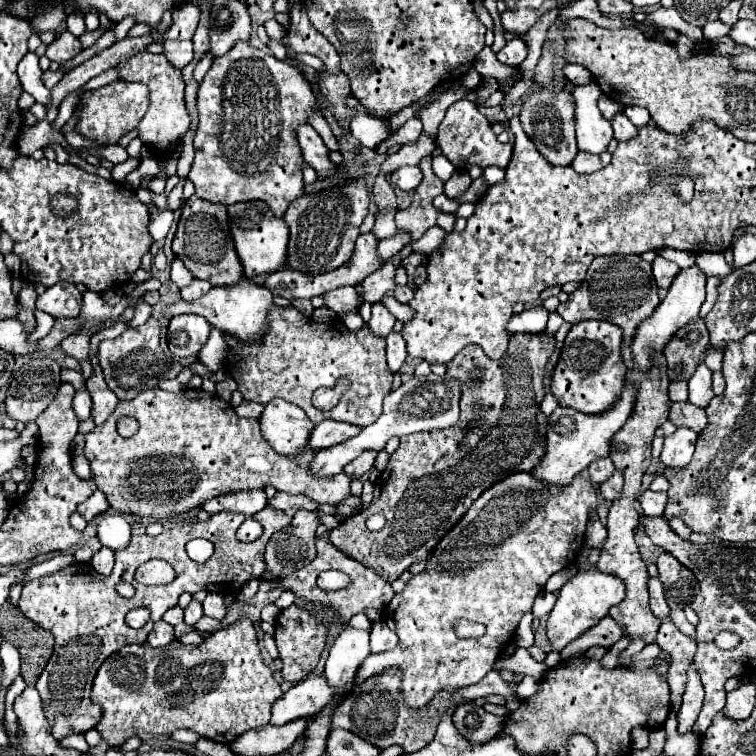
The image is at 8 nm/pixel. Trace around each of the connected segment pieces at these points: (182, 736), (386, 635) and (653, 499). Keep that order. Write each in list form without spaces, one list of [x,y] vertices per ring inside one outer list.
[[[177,729],[177,731],[173,731],[173,733],[171,733],[171,737],[173,737],[175,741],[189,743],[189,745],[195,745],[195,741],[199,741],[199,739],[201,739],[199,735],[195,735],[193,731],[187,731],[187,729]]]
[[[377,621],[371,627],[371,653],[385,653],[397,645],[397,635],[383,623]]]
[[[651,489],[643,491],[639,497],[639,503],[643,507],[643,513],[649,517],[659,517],[665,511],[667,505],[667,493],[655,493]]]

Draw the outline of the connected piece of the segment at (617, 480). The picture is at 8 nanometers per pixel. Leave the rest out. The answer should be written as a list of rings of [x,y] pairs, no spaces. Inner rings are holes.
[[[615,471],[615,475],[611,479],[607,479],[607,483],[599,485],[599,493],[605,501],[613,503],[615,499],[619,499],[621,487],[623,487],[623,475],[621,475],[621,471]]]

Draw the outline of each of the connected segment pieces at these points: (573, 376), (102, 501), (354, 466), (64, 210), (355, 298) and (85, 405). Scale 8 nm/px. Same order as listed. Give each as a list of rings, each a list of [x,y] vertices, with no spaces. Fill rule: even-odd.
[[[579,321],[571,327],[571,331],[565,337],[565,345],[561,351],[561,357],[553,369],[551,377],[551,395],[559,401],[559,407],[571,407],[575,411],[587,413],[587,415],[599,415],[607,409],[611,409],[619,395],[623,393],[623,383],[625,383],[625,373],[627,367],[621,359],[621,329],[613,323],[607,321]]]
[[[95,491],[87,501],[79,503],[77,513],[79,513],[81,517],[85,517],[85,521],[91,521],[93,517],[97,517],[97,515],[105,513],[107,509],[109,509],[109,503],[107,503],[105,495],[103,495],[101,491]]]
[[[363,451],[363,455],[359,455],[357,459],[353,459],[353,461],[345,467],[345,473],[347,473],[347,475],[355,475],[355,477],[365,475],[365,473],[373,467],[375,457],[377,457],[377,451]]]
[[[57,193],[51,197],[51,209],[59,217],[69,217],[77,209],[77,199],[73,199],[73,195],[67,195],[67,193]]]
[[[339,287],[335,291],[329,291],[323,295],[325,297],[325,305],[335,311],[335,313],[343,313],[343,311],[357,311],[361,305],[361,299],[355,291],[355,287]]]
[[[85,387],[75,393],[73,409],[75,409],[75,415],[79,419],[89,419],[91,417],[91,395],[89,395],[89,391]]]

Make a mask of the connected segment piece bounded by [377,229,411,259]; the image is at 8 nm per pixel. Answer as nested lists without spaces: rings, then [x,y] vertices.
[[[397,229],[397,233],[393,237],[387,237],[383,241],[379,241],[379,257],[381,259],[391,259],[393,253],[399,253],[407,243],[411,241],[411,235],[409,231],[405,229]]]

